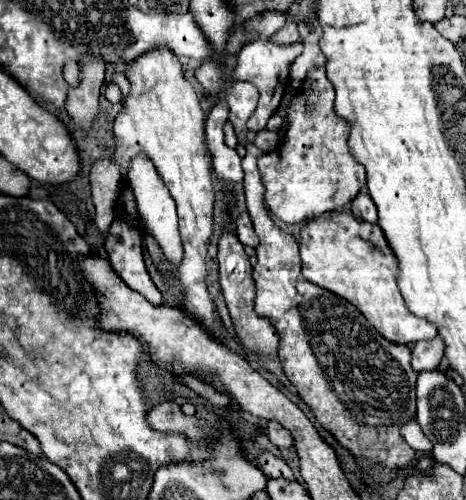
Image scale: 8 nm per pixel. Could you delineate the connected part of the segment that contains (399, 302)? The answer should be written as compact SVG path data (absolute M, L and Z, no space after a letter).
M326 213L318 219L308 221L306 227L302 229L300 257L302 257L302 275L310 283L324 287L324 289L336 293L338 297L350 301L384 339L412 347L418 341L432 341L436 337L436 327L428 325L428 321L424 321L424 319L414 317L410 313L410 309L406 307L406 303L400 295L400 289L398 289L398 279L396 279L398 277L398 259L396 259L394 251L390 249L386 237L378 225L358 221L348 213Z

